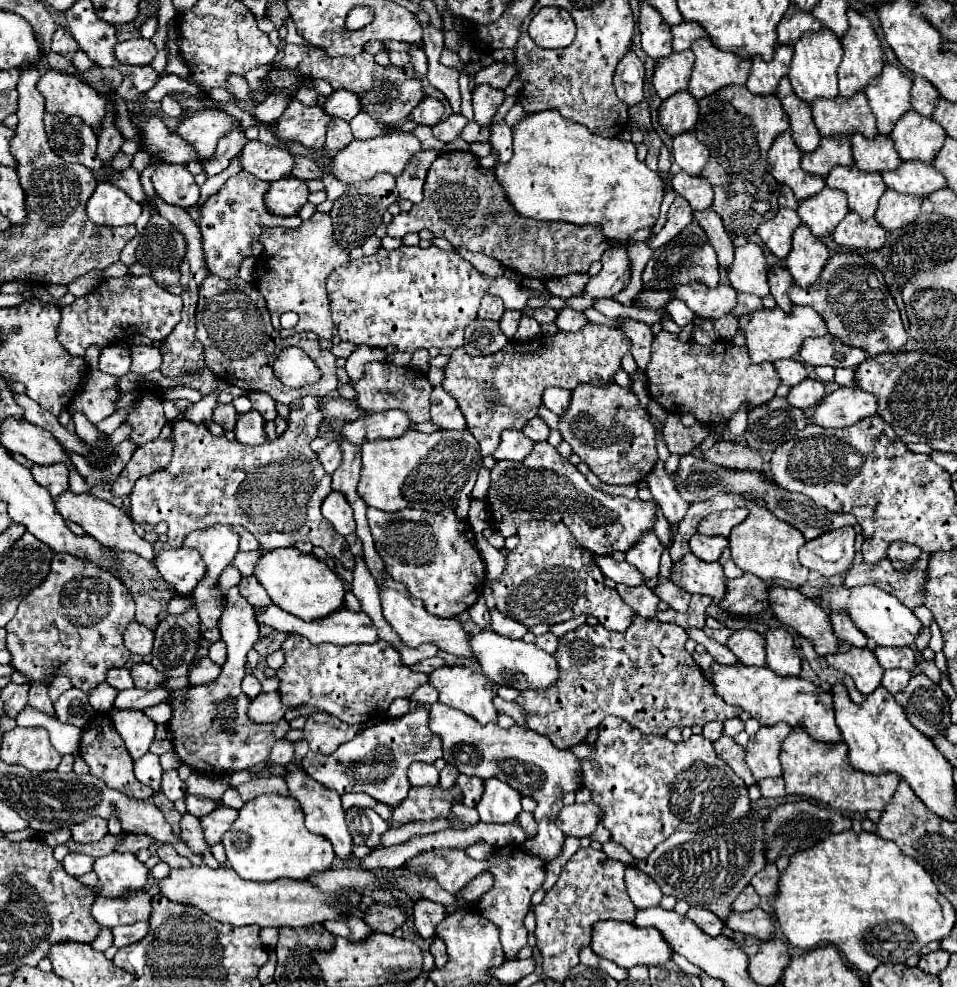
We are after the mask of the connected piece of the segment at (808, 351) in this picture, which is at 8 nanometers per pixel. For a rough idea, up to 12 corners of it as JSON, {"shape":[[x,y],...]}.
{"shape":[[831,334],[805,338],[811,366],[857,368],[867,354]]}

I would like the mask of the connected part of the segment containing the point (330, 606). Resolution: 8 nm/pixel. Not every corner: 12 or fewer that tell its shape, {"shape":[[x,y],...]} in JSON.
{"shape":[[297,548],[265,552],[255,576],[305,622],[345,606],[345,582]]}

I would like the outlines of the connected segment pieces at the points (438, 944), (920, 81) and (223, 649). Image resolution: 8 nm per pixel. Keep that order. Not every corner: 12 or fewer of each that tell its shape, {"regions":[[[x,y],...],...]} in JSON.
{"regions":[[[435,938],[429,952],[435,958],[435,968],[443,968],[449,956],[443,940]],[[921,76],[913,78],[911,106],[931,116],[939,92]],[[225,642],[209,646],[209,658],[223,666],[227,658]]]}

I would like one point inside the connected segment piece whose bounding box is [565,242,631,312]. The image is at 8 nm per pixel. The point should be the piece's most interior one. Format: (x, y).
(615, 274)

